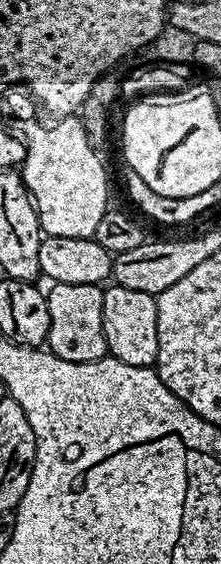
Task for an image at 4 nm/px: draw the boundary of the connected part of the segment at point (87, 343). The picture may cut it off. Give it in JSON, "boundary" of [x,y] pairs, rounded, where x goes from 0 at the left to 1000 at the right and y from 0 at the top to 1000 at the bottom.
{"boundary":[[[403,502],[235,504],[226,511],[208,514],[222,548],[208,617],[330,644],[403,644],[489,631],[466,578],[466,512]]]}

